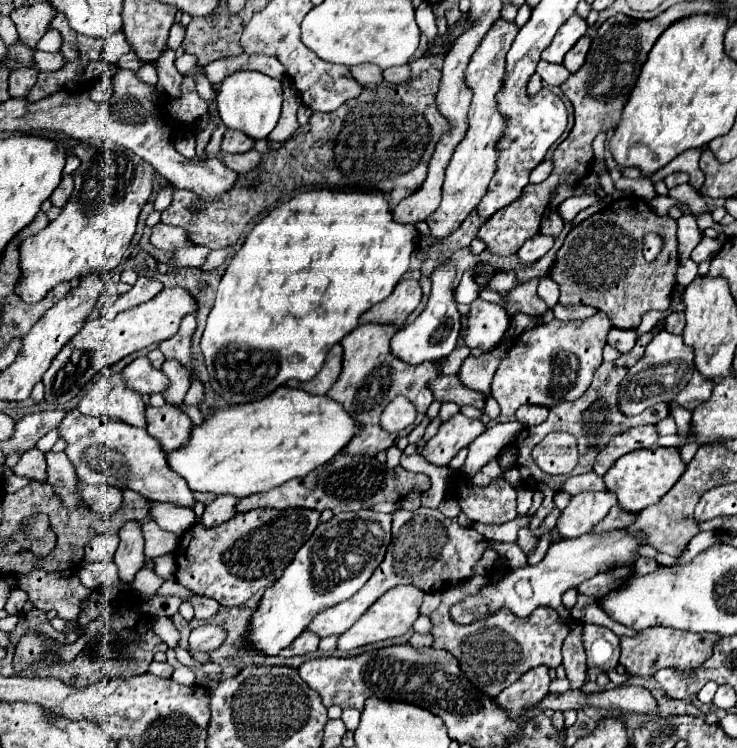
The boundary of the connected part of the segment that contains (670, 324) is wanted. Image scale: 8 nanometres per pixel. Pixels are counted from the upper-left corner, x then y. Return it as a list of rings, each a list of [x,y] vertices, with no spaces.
[[[678,312],[678,314],[670,314],[666,318],[666,330],[672,332],[672,334],[682,334],[682,328],[684,328],[684,314]]]

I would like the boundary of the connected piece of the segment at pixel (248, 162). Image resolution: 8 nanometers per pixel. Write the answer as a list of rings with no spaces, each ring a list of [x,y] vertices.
[[[220,150],[216,154],[216,158],[228,166],[230,170],[238,172],[238,174],[244,174],[244,172],[250,172],[252,168],[256,168],[256,164],[260,162],[260,152],[258,150],[250,150],[250,152],[244,152],[244,154],[228,154],[224,150]]]

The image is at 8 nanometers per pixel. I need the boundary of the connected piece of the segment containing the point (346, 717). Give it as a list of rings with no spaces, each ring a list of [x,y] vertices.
[[[344,710],[342,712],[342,722],[346,724],[346,728],[350,732],[354,732],[358,728],[358,722],[360,722],[360,712],[358,710]]]

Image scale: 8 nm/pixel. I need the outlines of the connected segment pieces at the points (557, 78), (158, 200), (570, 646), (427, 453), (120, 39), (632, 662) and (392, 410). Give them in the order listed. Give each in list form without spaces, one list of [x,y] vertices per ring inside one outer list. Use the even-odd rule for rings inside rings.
[[[540,60],[538,62],[538,68],[536,68],[536,72],[538,72],[538,76],[546,82],[546,84],[550,84],[550,86],[560,86],[568,76],[570,76],[570,72],[562,66],[562,64],[548,64],[548,62],[544,62],[544,60]]]
[[[166,186],[166,188],[162,188],[158,194],[156,194],[156,198],[154,198],[154,210],[158,210],[158,212],[162,212],[164,208],[168,208],[168,204],[172,202],[172,192],[174,192],[174,186]]]
[[[574,622],[570,636],[562,646],[566,678],[570,680],[570,690],[580,690],[586,680],[586,652],[582,644],[582,622]]]
[[[456,414],[440,426],[438,434],[432,440],[426,442],[422,456],[434,466],[448,466],[458,450],[474,442],[474,438],[478,438],[484,430],[486,426],[480,420],[470,420],[462,414]]]
[[[120,32],[118,36],[112,36],[106,44],[104,44],[104,50],[102,50],[102,60],[106,64],[116,64],[118,58],[122,54],[128,54],[130,52],[130,44],[126,42],[126,36]]]
[[[646,628],[638,632],[636,638],[620,638],[620,664],[628,670],[628,674],[638,676],[652,676],[662,668],[680,668],[682,672],[692,672],[698,668],[708,656],[712,656],[712,644],[718,640],[716,634],[694,634],[686,630],[672,630],[672,628]]]
[[[404,396],[396,398],[392,404],[388,404],[380,416],[380,424],[386,432],[394,432],[398,434],[400,430],[404,430],[406,426],[410,426],[414,422],[414,406],[408,404],[408,400],[404,400]]]

